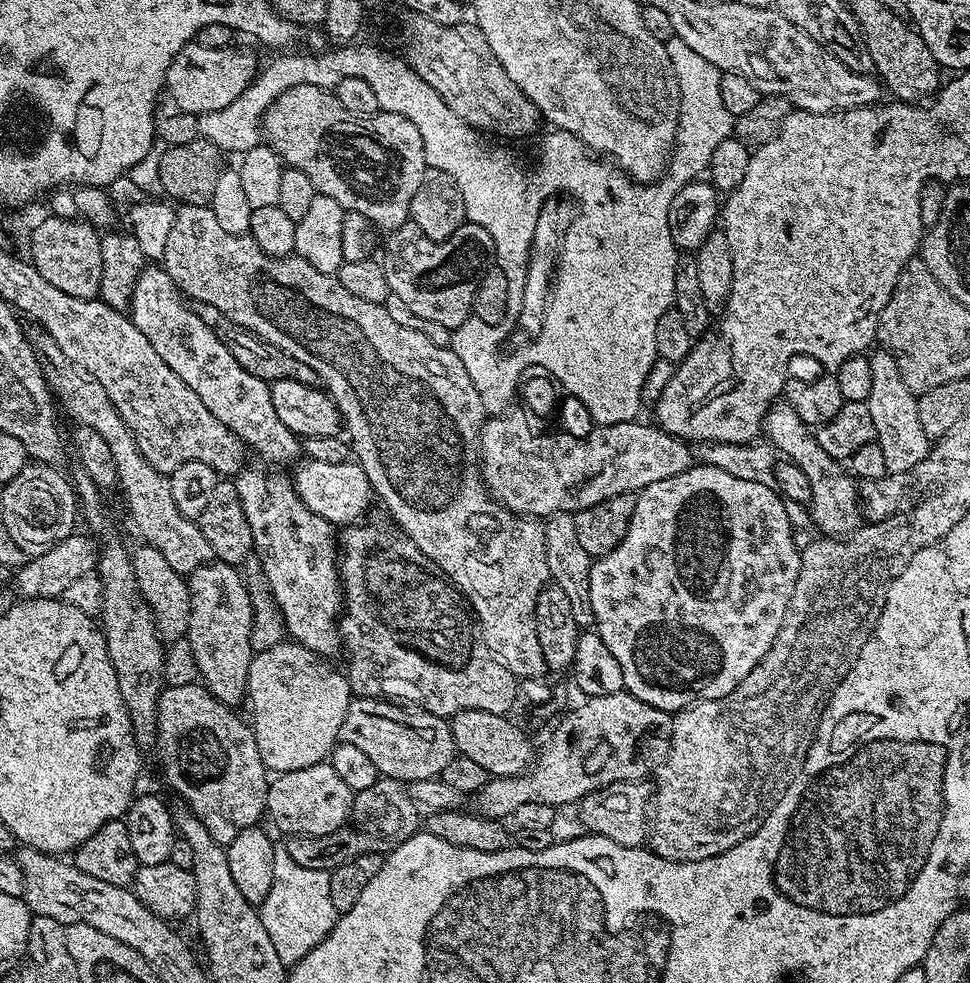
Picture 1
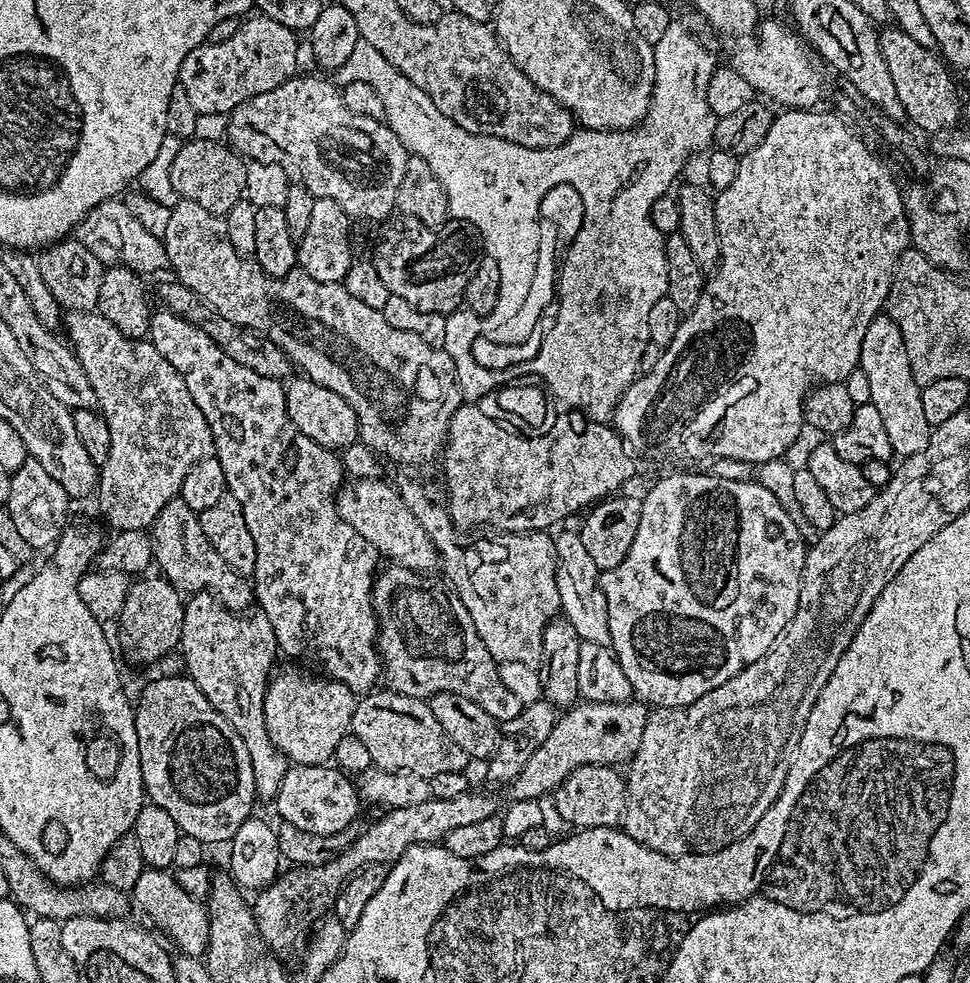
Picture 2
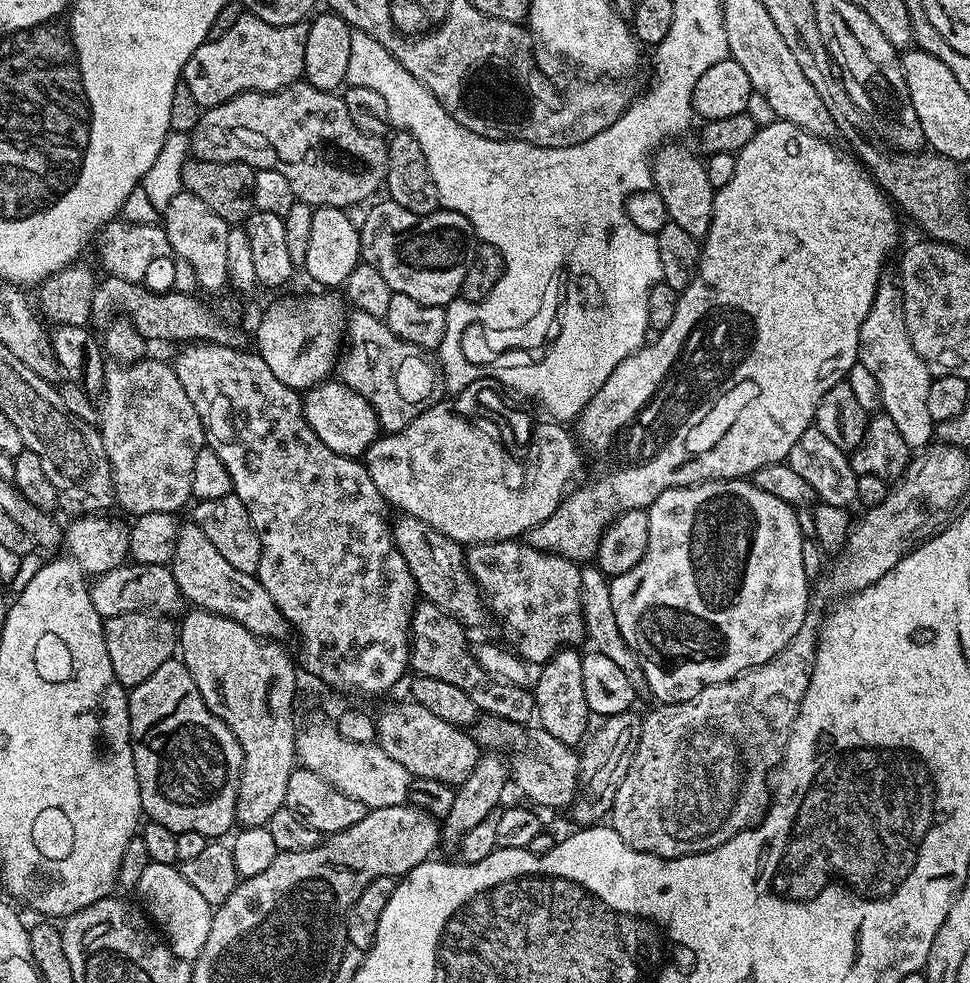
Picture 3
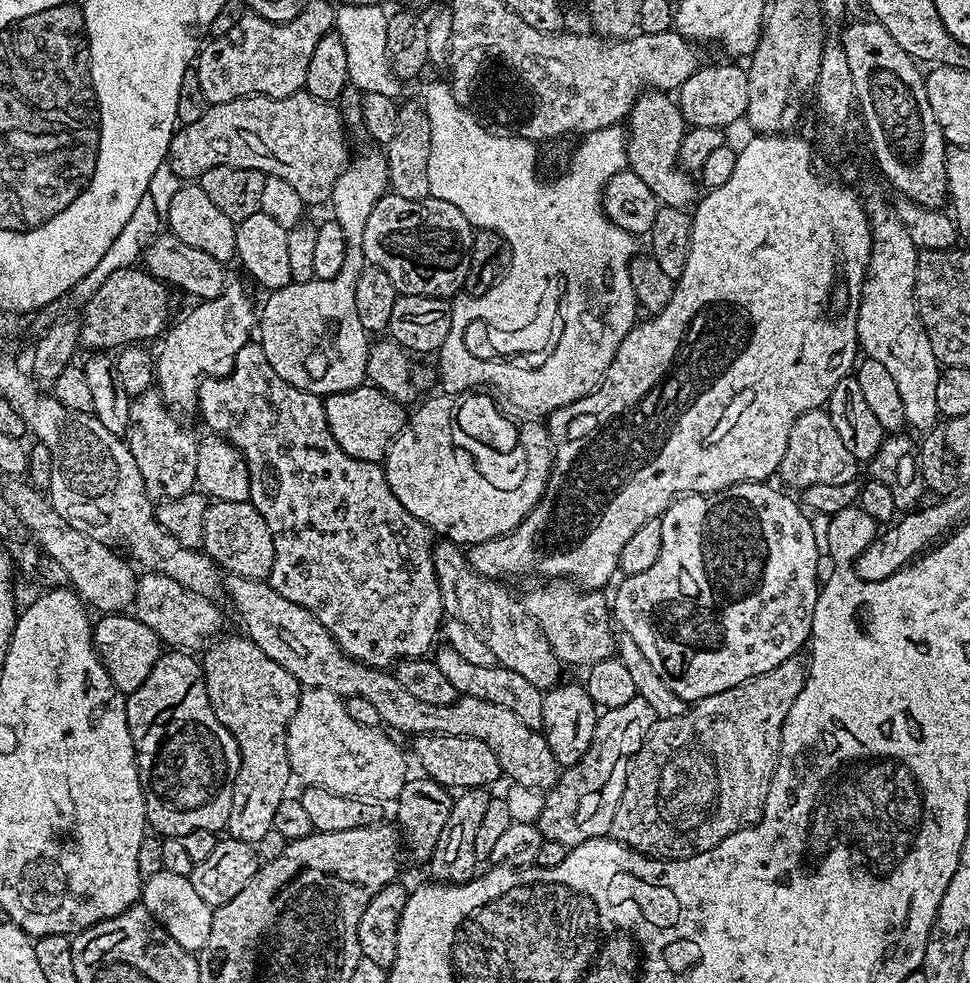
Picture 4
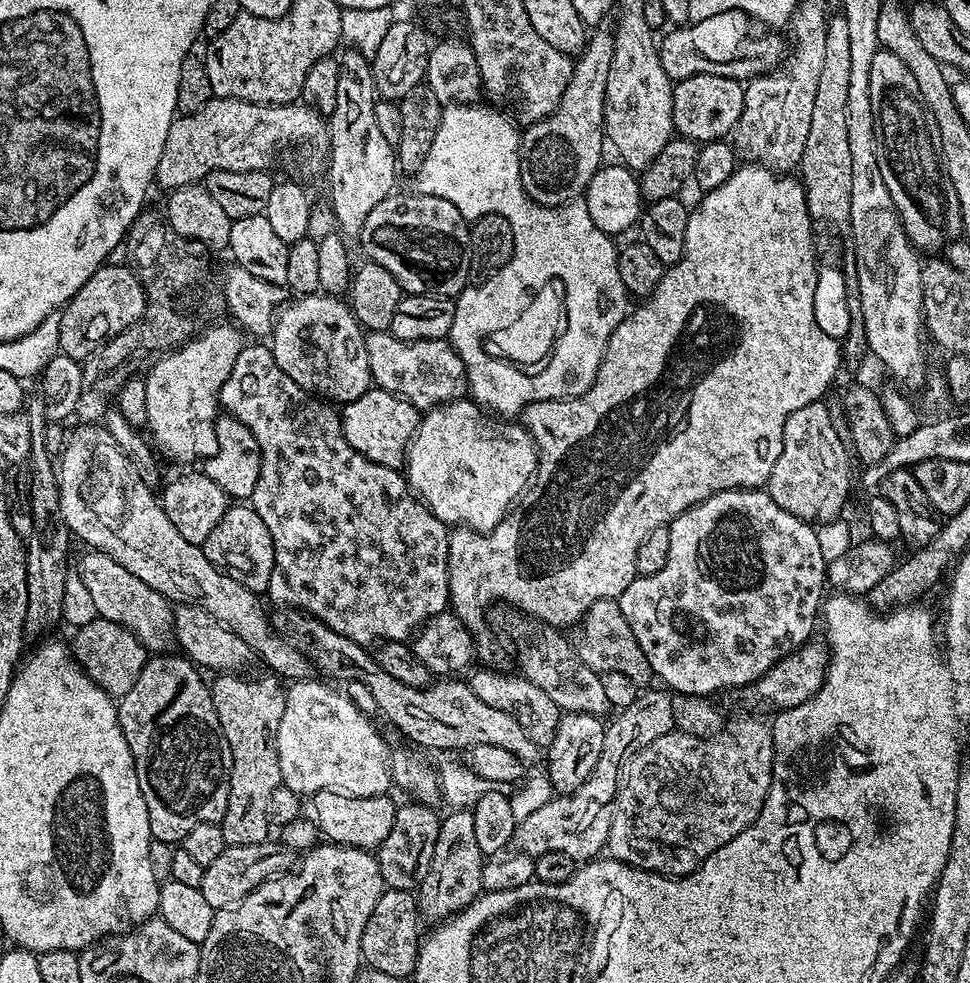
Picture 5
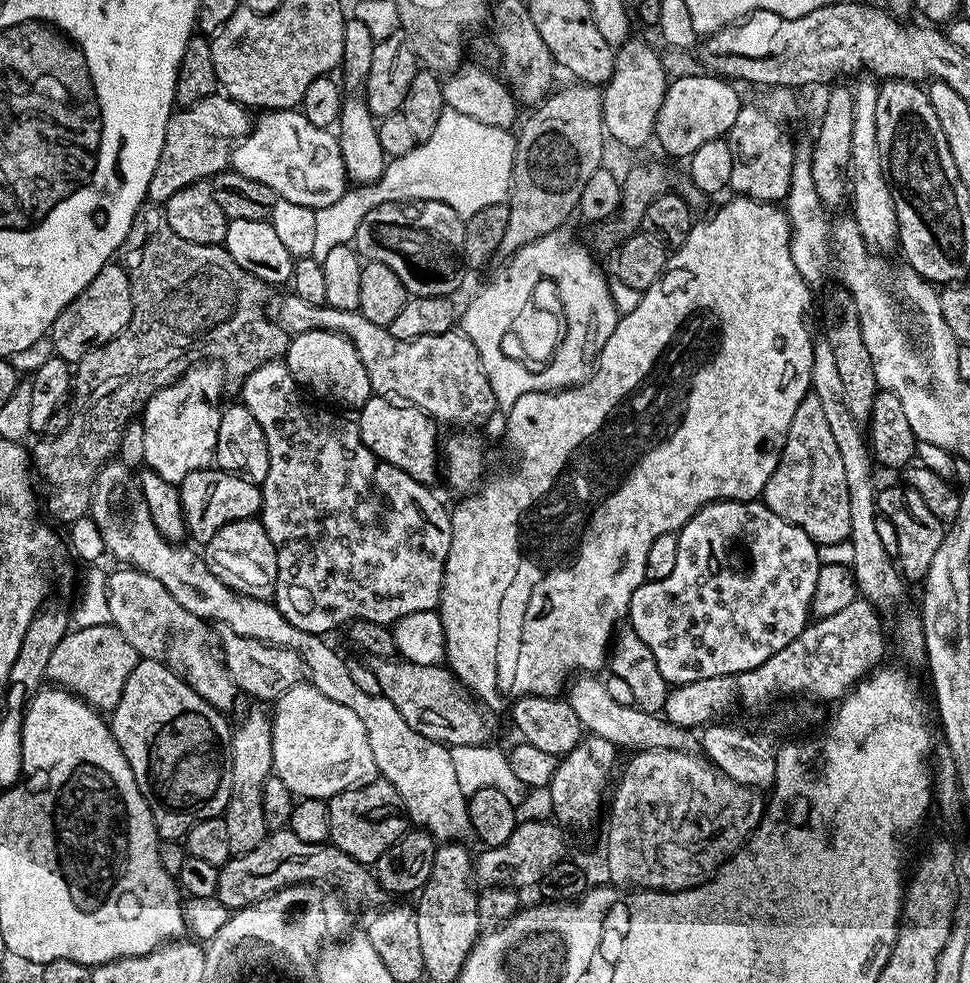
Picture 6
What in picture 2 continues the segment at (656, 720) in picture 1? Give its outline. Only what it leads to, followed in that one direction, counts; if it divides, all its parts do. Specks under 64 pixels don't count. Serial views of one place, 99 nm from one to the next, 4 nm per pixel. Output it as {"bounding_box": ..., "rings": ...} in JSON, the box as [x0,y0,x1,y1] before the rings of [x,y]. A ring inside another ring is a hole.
{"bounding_box":[251,699,649,958],"rings":[[[635,699],[621,704],[580,702],[567,709],[557,719],[554,730],[550,730],[550,738],[546,738],[546,742],[530,754],[530,762],[522,766],[522,774],[512,780],[511,799],[540,800],[547,797],[555,793],[571,772],[587,764],[620,766],[623,760],[624,763],[631,761],[642,742],[649,715],[649,705]],[[476,790],[458,794],[458,798],[429,798],[426,802],[418,802],[418,806],[402,806],[385,811],[384,817],[374,821],[357,840],[355,837],[350,847],[338,854],[338,858],[313,868],[293,867],[288,870],[292,872],[285,871],[276,877],[274,883],[255,893],[256,900],[251,901],[252,914],[260,937],[268,943],[277,957],[285,958],[284,956],[299,948],[300,952],[309,942],[310,930],[325,919],[324,911],[327,908],[329,911],[335,905],[344,883],[355,872],[367,864],[391,865],[406,850],[410,850],[410,846],[440,844],[446,834],[450,834],[450,830],[473,822],[482,822],[482,818],[490,818],[497,815],[497,812],[495,798]]]}

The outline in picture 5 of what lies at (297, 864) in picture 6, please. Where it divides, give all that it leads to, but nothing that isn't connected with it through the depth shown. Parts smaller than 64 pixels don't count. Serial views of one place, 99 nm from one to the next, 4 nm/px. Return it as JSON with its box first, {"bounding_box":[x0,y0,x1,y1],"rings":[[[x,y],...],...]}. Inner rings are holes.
{"bounding_box":[200,842,294,909],"rings":[[[265,842],[262,844],[229,844],[224,847],[222,854],[214,858],[214,862],[204,865],[202,886],[200,892],[202,898],[206,898],[214,909],[232,908],[242,902],[262,882],[279,876],[291,869],[294,864],[293,849],[288,848],[282,842]]]}

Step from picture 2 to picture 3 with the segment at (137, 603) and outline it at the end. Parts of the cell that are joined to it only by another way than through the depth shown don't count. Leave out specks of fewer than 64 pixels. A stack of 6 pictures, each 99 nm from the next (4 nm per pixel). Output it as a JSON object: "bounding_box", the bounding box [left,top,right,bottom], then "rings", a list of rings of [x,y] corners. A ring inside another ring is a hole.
{"bounding_box":[104,612,178,689],"rings":[[[131,612],[104,620],[106,654],[110,654],[110,666],[114,666],[114,674],[124,689],[137,688],[162,662],[173,659],[178,648],[178,628],[168,620],[171,619],[148,612]]]}

